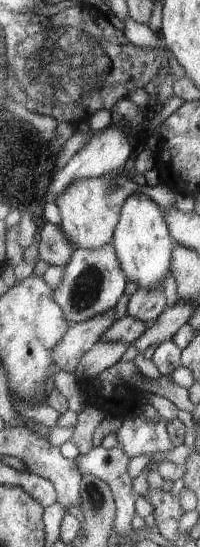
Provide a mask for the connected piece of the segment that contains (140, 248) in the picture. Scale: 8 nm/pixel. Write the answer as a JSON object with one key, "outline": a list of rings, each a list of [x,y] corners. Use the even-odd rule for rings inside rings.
{"outline":[[[141,191],[131,194],[123,204],[112,245],[118,252],[119,263],[122,264],[123,271],[126,272],[129,280],[139,283],[139,287],[143,289],[163,287],[162,283],[167,275],[173,273],[171,259],[174,258],[177,243],[171,236],[165,212],[159,209],[159,205],[151,197]]]}

